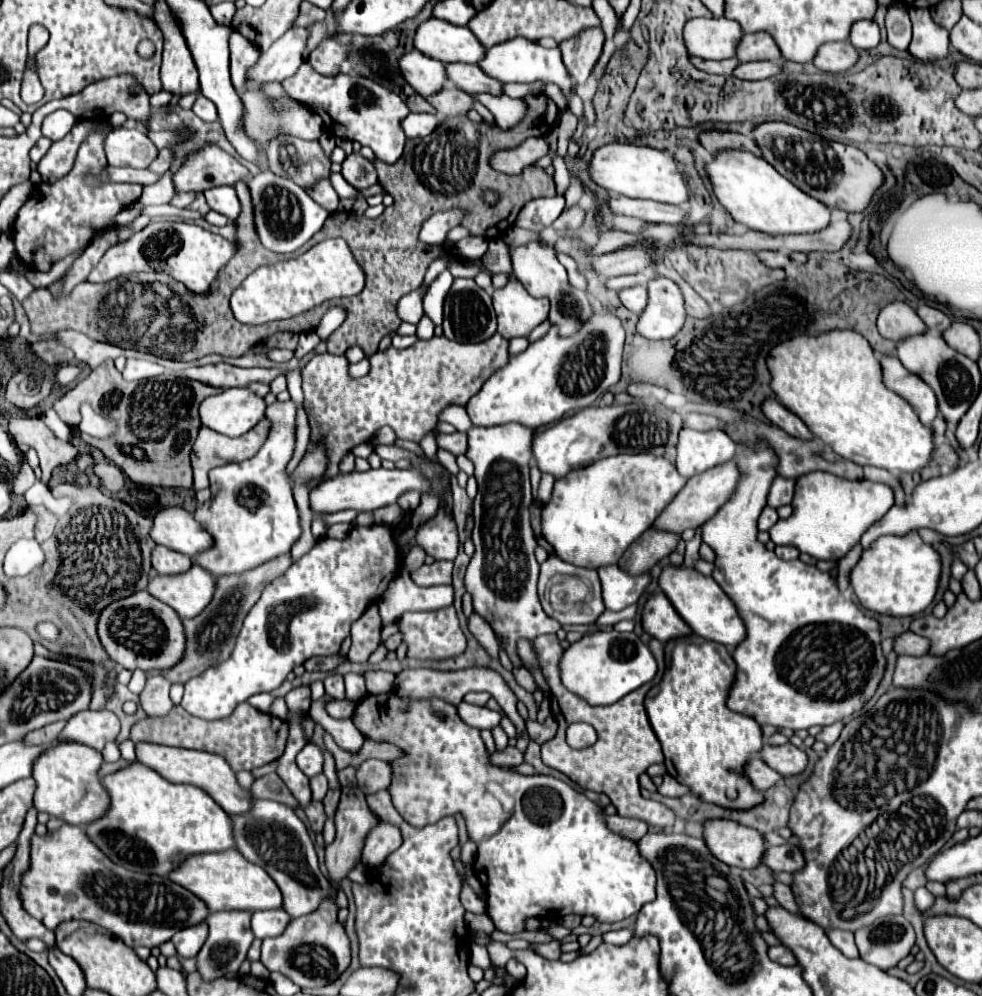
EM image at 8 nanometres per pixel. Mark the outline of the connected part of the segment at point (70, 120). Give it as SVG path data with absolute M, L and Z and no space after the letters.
M56 110L56 112L52 112L52 114L48 114L44 118L44 122L42 122L42 136L50 138L50 140L60 140L72 130L74 124L76 124L76 118L70 112Z

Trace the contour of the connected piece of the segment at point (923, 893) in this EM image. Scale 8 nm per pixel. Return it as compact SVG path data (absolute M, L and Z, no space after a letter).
M918 888L914 892L914 904L918 910L926 910L930 904L934 904L934 896L926 888Z

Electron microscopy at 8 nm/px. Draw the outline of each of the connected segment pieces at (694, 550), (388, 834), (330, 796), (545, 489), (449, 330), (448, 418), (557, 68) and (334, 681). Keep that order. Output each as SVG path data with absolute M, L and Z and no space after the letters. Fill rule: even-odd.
M700 528L696 530L696 538L690 540L690 542L686 542L686 558L684 558L684 566L686 568L694 568L696 560L700 560L698 546L700 546Z
M378 818L376 826L364 838L362 862L366 866L378 866L378 862L382 862L388 854L392 854L400 844L402 844L400 830L394 824Z
M336 788L336 790L330 790L327 792L323 800L324 810L327 816L333 817L335 815L340 800L340 795L340 788Z
M542 474L542 480L540 480L540 494L538 494L538 502L540 502L540 504L550 502L552 488L554 488L554 478L550 478L550 474Z
M458 278L454 280L446 300L444 300L444 336L454 342L482 342L496 332L496 314L492 308L492 298L486 290L480 290L474 280ZM474 288L476 294L458 294L460 290Z
M460 404L446 406L440 412L438 422L448 422L448 424L456 426L456 430L460 430L460 432L466 432L470 428L470 424L472 424L470 418L468 418L468 414L466 414L466 410L464 410L464 406L460 406Z
M518 36L514 40L496 44L490 50L486 50L486 58L482 62L478 62L478 66L482 66L482 70L486 70L486 74L490 74L492 78L498 78L504 84L506 82L536 82L536 80L554 82L554 84L558 84L562 94L566 96L568 110L576 116L582 114L582 100L577 95L570 76L566 74L566 68L562 64L558 48L544 48L538 42L532 42L532 40L526 40L526 38Z
M330 674L324 678L324 686L326 686L326 694L334 700L344 700L346 692L344 692L344 678L342 674Z

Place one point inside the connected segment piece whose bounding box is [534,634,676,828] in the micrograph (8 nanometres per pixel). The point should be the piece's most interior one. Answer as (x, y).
(627, 745)

